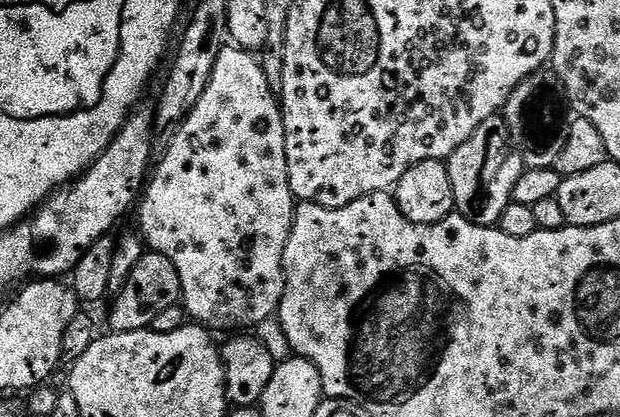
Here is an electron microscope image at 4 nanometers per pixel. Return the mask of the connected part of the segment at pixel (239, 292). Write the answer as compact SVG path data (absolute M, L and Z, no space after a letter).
M233 45L223 46L222 52L216 57L208 87L204 95L188 113L188 117L180 125L176 137L161 152L159 161L153 168L148 182L144 187L144 194L137 204L138 227L145 246L152 251L159 251L172 265L176 265L176 273L180 273L182 286L181 306L186 308L186 314L195 324L201 325L211 332L230 331L226 333L242 333L247 329L257 329L265 319L275 318L282 294L286 288L286 278L282 272L282 258L284 245L288 241L288 233L292 229L296 200L290 182L288 181L288 165L286 164L286 146L284 145L284 121L279 96L275 88L264 77L264 69L257 54L243 51L241 47Z

